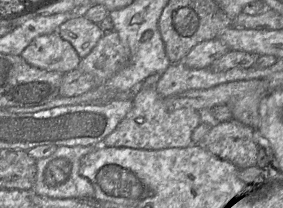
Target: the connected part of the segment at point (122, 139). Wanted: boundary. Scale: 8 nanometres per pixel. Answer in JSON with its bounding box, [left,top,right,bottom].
[102,88,201,150]

